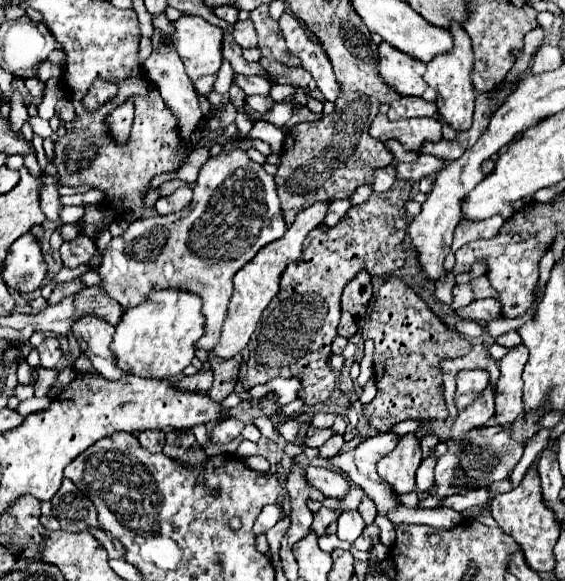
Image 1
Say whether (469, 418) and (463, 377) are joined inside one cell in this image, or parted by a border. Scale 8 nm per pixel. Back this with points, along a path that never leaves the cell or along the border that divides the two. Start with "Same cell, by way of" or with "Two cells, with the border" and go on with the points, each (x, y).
Two cells, with the border (459, 412), (463, 411), (466, 407), (469, 407), (472, 404), (472, 401), (475, 401), (481, 395), (481, 392), (484, 391), (484, 389), (490, 383)

